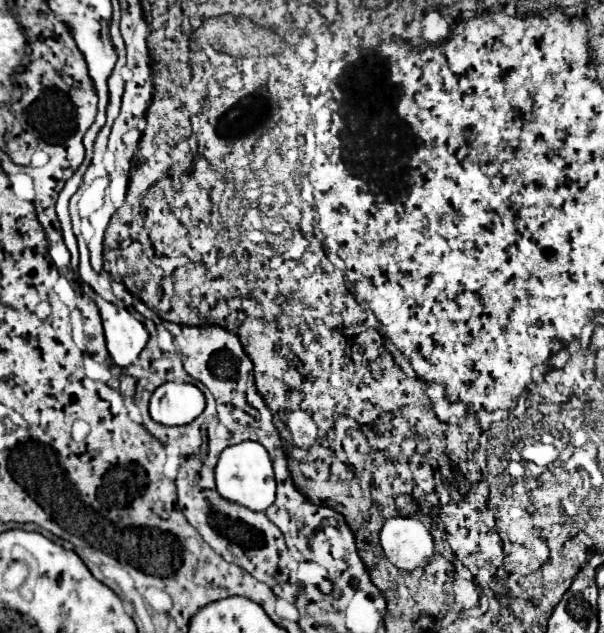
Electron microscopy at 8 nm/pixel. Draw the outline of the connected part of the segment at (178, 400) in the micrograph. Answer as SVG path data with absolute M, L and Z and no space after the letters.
M164 383L150 399L150 417L160 425L188 425L204 411L206 399L192 383Z

